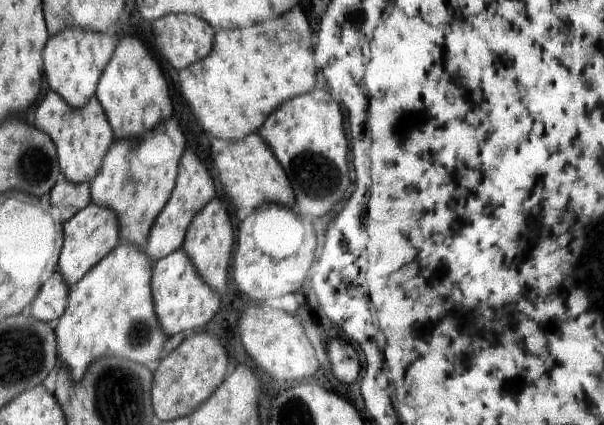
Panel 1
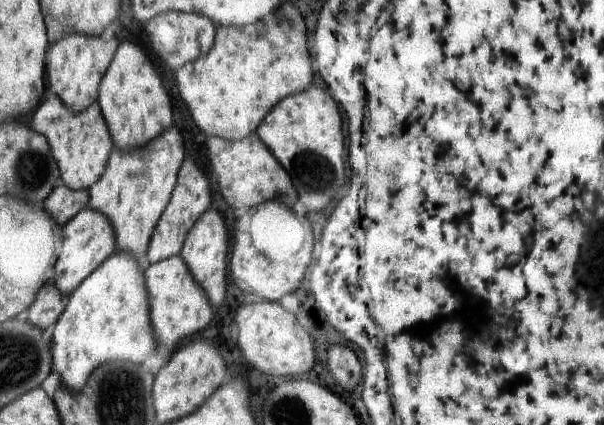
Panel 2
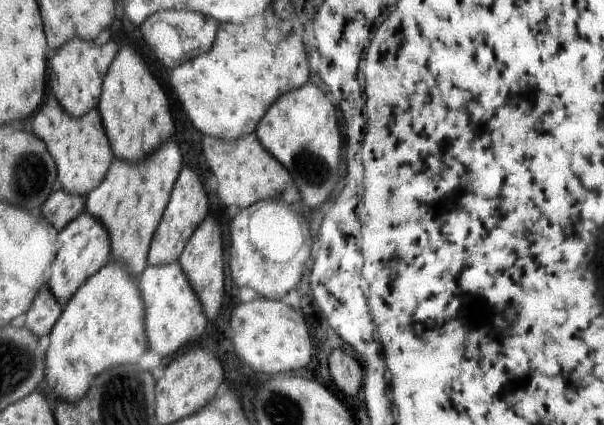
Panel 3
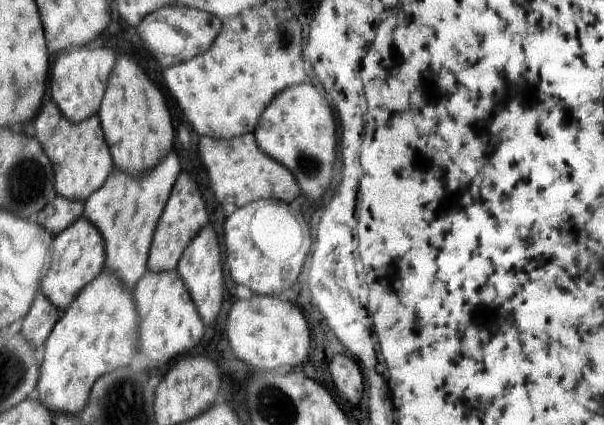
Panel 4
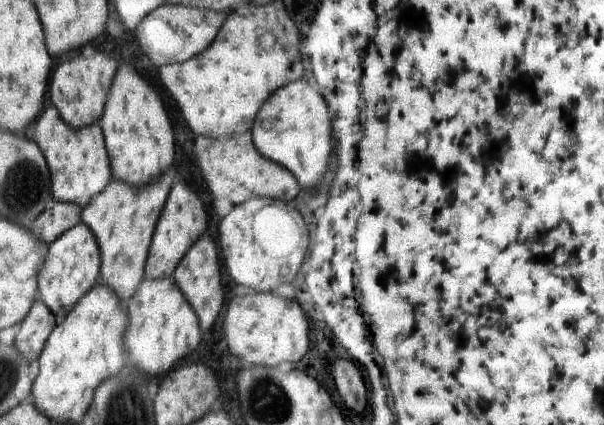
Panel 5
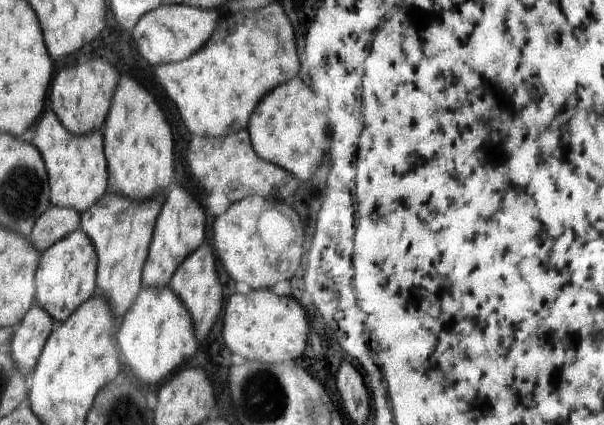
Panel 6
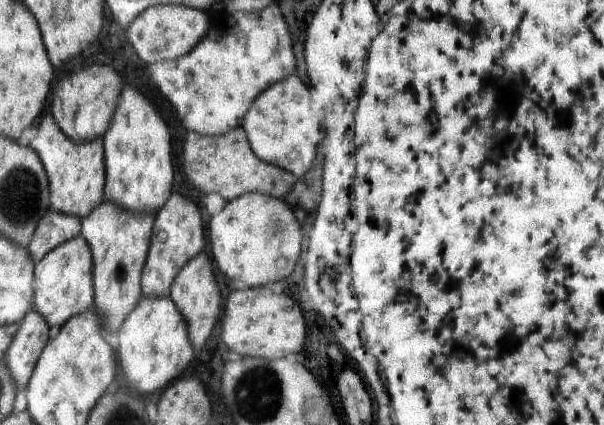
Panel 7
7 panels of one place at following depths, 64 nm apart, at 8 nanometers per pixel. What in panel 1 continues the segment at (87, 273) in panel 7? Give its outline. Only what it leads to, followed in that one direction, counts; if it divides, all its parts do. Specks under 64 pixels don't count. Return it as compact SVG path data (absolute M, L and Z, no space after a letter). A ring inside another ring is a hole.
M95 203L88 204L74 214L64 226L64 246L60 252L57 270L63 282L74 287L102 258L105 258L122 240L117 215L110 209Z

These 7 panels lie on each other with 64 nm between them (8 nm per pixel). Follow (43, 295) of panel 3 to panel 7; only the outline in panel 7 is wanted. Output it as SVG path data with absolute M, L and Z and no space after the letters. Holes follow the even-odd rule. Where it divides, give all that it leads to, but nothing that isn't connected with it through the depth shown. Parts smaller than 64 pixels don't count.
M29 308L3 356L10 378L20 393L19 397L22 397L40 353L49 341L48 332L50 327L42 314Z

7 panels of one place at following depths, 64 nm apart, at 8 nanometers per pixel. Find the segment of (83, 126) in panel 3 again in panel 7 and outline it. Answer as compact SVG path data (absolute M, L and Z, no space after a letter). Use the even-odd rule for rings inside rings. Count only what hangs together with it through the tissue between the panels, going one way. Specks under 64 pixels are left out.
M46 114L38 126L36 138L30 142L40 157L49 182L49 206L60 214L72 214L76 218L86 218L94 208L104 201L106 165L104 164L103 138L94 142L78 144L72 142L54 122L52 114Z

